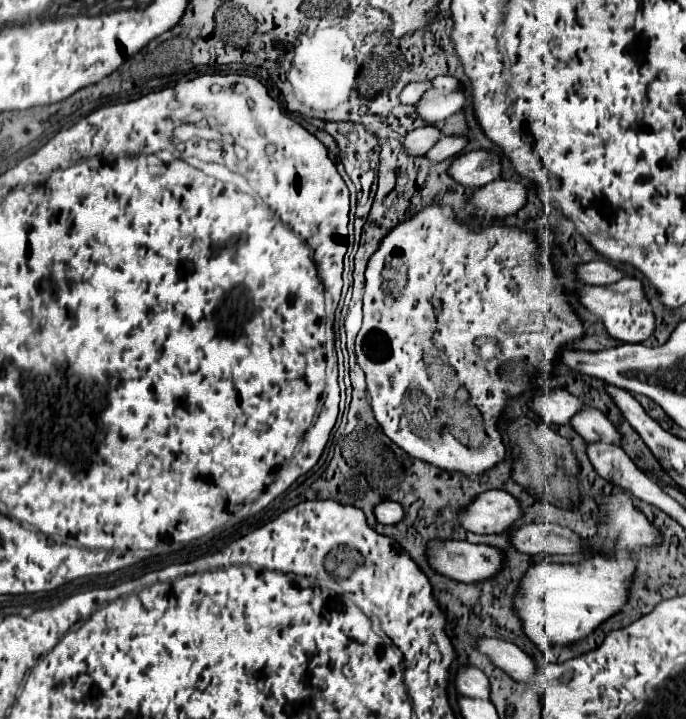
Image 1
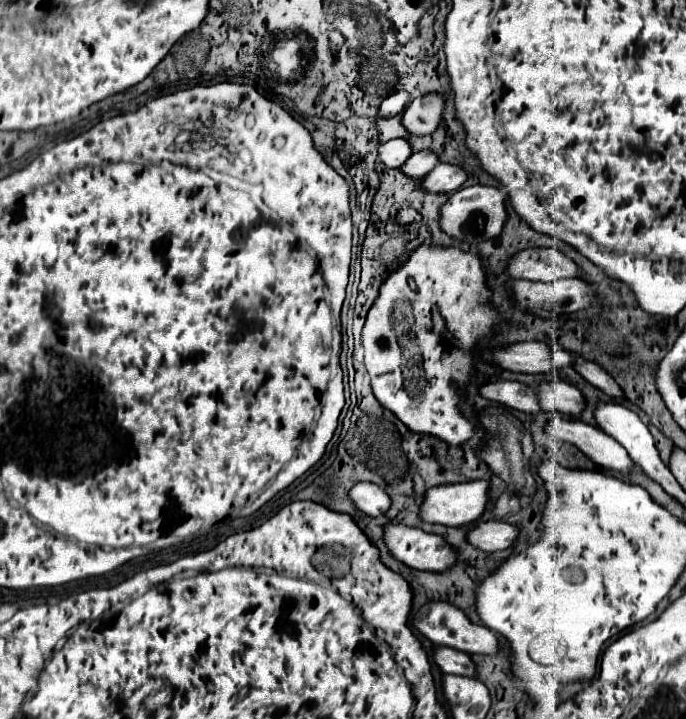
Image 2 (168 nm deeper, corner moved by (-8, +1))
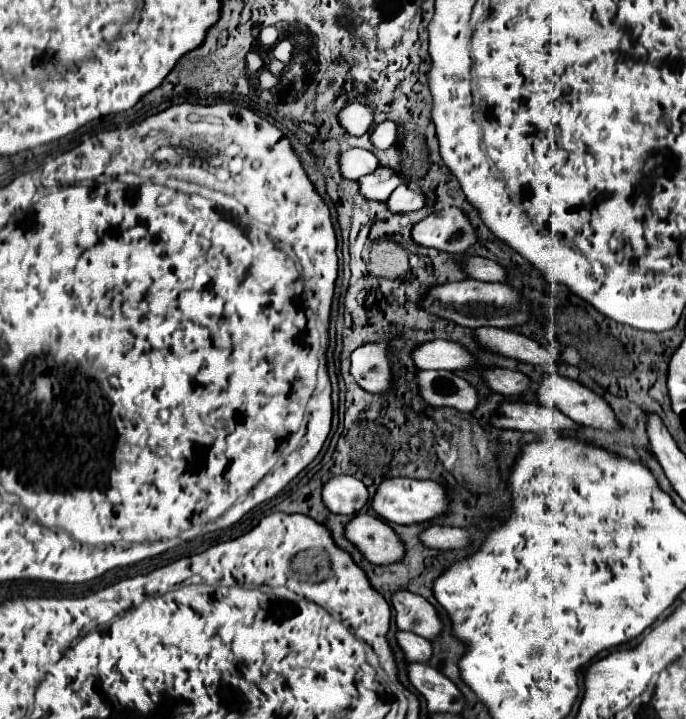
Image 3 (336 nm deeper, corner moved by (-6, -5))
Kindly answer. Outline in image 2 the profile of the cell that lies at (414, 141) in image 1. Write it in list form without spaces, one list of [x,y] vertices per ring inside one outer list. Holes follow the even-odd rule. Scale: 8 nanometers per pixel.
[[[392,139],[392,141],[386,141],[378,147],[378,159],[388,169],[402,165],[410,155],[412,155],[412,149],[406,139]]]

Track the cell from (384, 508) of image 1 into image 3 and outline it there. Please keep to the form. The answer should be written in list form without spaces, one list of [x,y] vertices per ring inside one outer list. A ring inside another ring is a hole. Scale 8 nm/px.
[[[338,475],[324,485],[322,499],[332,513],[352,517],[370,501],[370,493],[362,481],[350,475]]]

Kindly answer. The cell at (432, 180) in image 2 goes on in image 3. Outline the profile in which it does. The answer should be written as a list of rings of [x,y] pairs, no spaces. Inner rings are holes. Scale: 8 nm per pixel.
[[[404,181],[386,203],[388,203],[390,211],[394,211],[394,213],[408,213],[408,211],[422,209],[426,205],[426,201],[428,201],[428,197],[424,195],[424,191],[418,185]]]

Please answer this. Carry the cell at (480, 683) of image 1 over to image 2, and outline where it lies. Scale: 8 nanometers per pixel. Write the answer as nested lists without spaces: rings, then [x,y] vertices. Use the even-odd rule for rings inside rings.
[[[434,647],[434,655],[432,655],[434,663],[444,671],[444,673],[454,673],[454,675],[466,675],[466,677],[474,677],[476,675],[476,667],[472,663],[472,659],[452,647]]]

